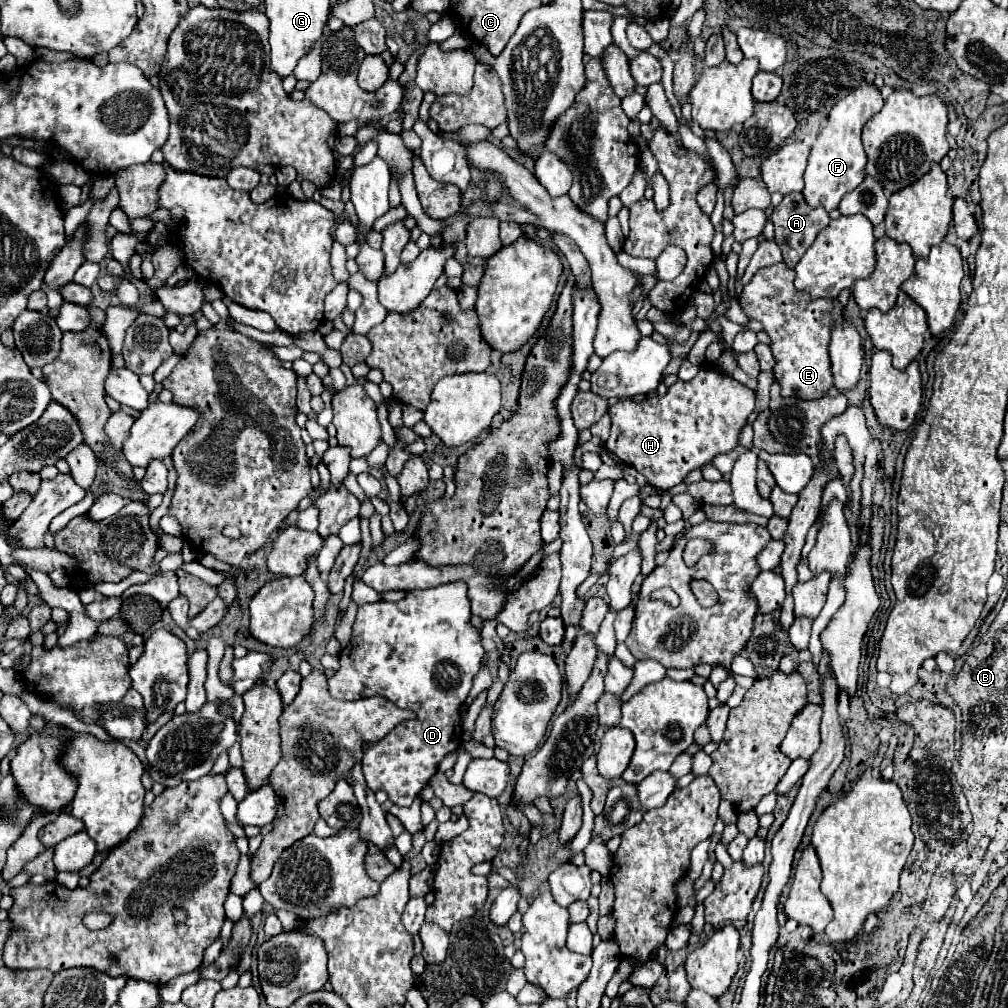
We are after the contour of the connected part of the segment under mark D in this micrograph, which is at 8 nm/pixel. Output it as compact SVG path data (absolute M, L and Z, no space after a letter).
M456 581L456 583L446 583L446 585L440 585L440 587L430 587L430 589L416 589L416 591L408 591L406 599L398 601L398 603L390 603L390 601L378 601L378 603L368 603L368 605L362 605L358 607L358 617L356 617L356 623L354 623L354 631L352 631L352 639L348 643L348 647L342 651L340 655L340 669L336 671L334 677L328 679L328 687L330 687L330 695L338 701L354 701L354 699L364 699L364 697L372 697L372 695L380 695L388 701L392 701L396 707L400 709L410 709L416 713L416 719L408 719L408 721L402 721L398 723L384 739L376 741L376 743L364 743L362 745L362 769L364 769L364 777L366 777L366 783L370 785L372 791L386 791L390 801L394 801L396 805L400 807L410 807L416 793L430 781L430 777L438 771L438 763L448 755L452 753L456 747L460 747L462 743L462 727L460 727L460 707L462 703L466 701L470 689L472 689L472 679L474 675L478 673L480 669L480 661L484 657L484 647L480 643L480 633L478 629L472 627L470 623L470 599L466 595L466 585L462 581Z

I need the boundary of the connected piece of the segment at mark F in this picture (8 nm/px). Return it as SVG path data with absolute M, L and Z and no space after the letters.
M862 79L856 89L852 89L844 99L840 99L828 115L828 125L820 131L818 141L812 145L808 167L804 173L804 197L812 207L822 205L826 211L838 207L844 193L856 189L866 177L866 153L862 147L862 127L884 107L884 97L874 81Z

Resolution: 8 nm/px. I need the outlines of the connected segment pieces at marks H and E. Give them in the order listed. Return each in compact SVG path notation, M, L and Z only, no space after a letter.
M702 367L700 373L692 381L676 381L664 397L656 395L644 401L620 401L610 407L612 431L604 447L614 453L622 463L636 467L638 473L646 477L646 481L656 489L670 489L686 479L686 475L702 465L710 463L716 455L728 453L736 447L738 433L746 423L748 415L754 411L754 391L746 385L738 383L732 377L722 375L718 367Z
M774 263L756 271L740 297L740 305L748 319L762 323L764 333L770 337L770 349L774 355L774 379L782 387L784 397L820 399L832 387L830 377L830 335L834 325L844 321L844 307L838 299L812 299L810 293L802 293L794 287L794 269L782 263Z

